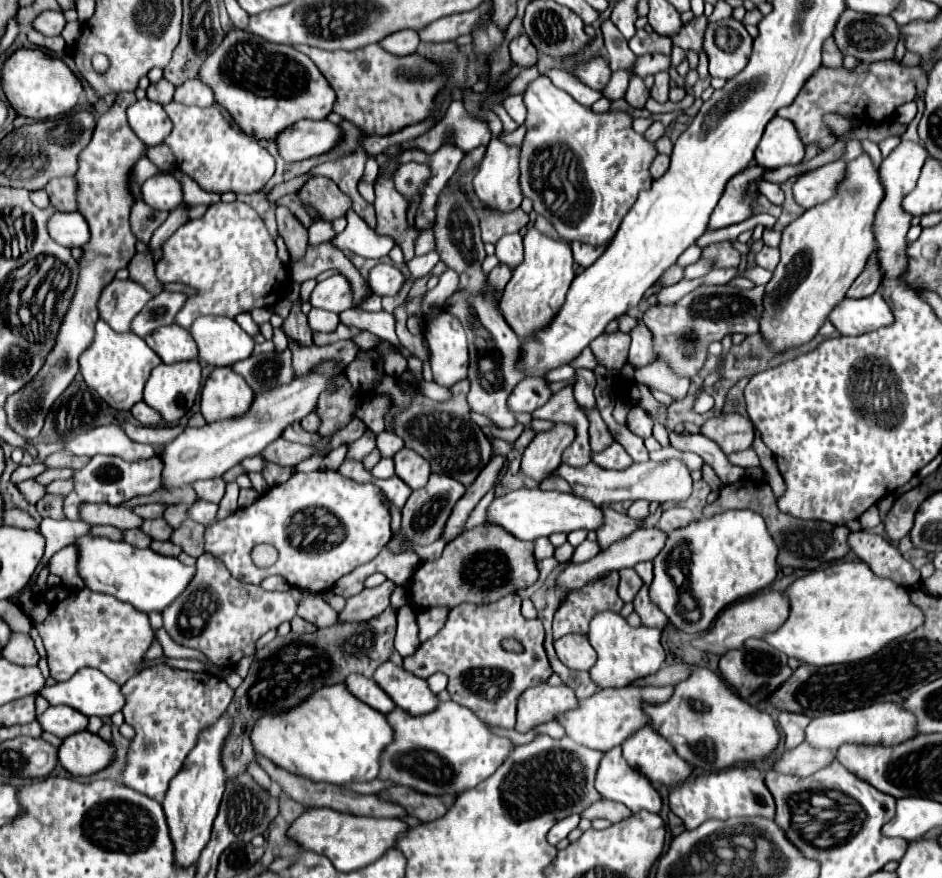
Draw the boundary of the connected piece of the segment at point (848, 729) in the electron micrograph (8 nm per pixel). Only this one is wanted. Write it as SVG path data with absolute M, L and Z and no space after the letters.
M876 703L866 709L854 709L844 713L830 713L822 715L810 721L806 727L806 743L814 745L816 749L830 749L836 753L844 743L854 745L898 745L900 741L906 741L906 737L916 735L916 719L912 713L906 713L896 703Z

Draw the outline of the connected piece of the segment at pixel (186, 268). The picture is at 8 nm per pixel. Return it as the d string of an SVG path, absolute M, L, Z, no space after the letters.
M242 201L234 203L214 203L208 207L208 211L200 219L186 221L164 245L162 245L162 257L156 263L156 275L162 283L184 283L194 289L198 289L198 295L188 299L188 303L180 309L176 315L176 323L184 329L190 329L190 325L204 315L222 315L234 319L240 313L250 313L256 307L266 307L272 303L278 303L286 289L288 289L288 271L276 257L276 245L274 239L268 235L260 215L248 207Z

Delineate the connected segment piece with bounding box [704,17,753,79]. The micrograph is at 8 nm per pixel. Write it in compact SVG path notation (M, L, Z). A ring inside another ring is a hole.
M726 19L726 21L708 23L706 27L706 35L704 35L704 49L708 53L708 59L710 59L710 75L712 77L720 77L720 79L730 79L734 75L738 75L748 59L750 59L752 53L753 38L749 35L745 26L736 19ZM720 27L728 27L728 29L734 29L738 35L740 35L740 43L736 49L732 51L724 51L716 45L714 41L714 35Z

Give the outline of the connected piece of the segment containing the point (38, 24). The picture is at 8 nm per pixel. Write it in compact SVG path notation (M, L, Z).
M44 11L36 17L36 21L32 23L34 29L38 29L40 33L44 35L60 35L64 25L66 25L66 19L62 15L62 11Z

